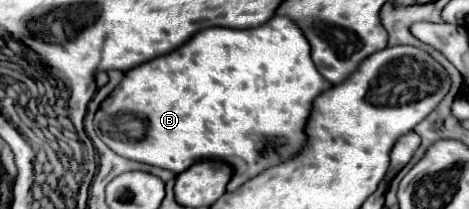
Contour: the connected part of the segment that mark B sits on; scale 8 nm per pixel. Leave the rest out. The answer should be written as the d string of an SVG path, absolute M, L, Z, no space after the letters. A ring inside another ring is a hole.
M275 16L263 26L249 30L205 28L181 48L125 72L121 84L99 106L95 130L119 156L167 168L175 174L181 174L200 160L223 160L233 167L227 190L235 192L247 180L255 178L255 174L301 154L309 140L305 128L313 112L313 102L331 86L315 70L305 34L287 16Z

